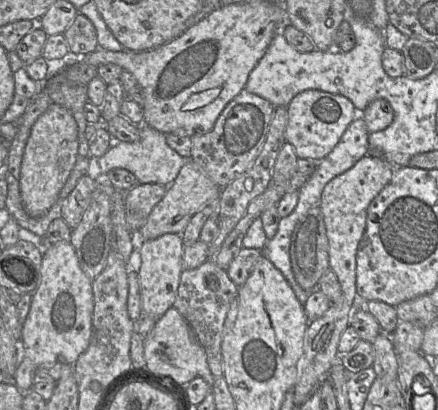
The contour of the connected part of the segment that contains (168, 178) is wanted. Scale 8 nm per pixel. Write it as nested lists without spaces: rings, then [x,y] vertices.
[[[140,122],[136,127],[139,139],[135,142],[123,142],[111,136],[110,148],[96,161],[96,171],[106,175],[112,169],[124,168],[134,174],[139,183],[156,183],[164,185],[168,190],[182,166],[191,158],[180,156],[167,144],[165,134],[149,126],[147,122]]]

